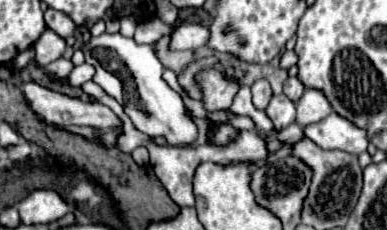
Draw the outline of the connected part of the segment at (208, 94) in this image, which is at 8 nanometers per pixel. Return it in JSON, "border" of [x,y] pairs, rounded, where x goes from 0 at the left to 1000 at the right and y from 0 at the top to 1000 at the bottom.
{"border":[[[532,304],[512,330],[512,357],[522,374],[522,443],[532,478],[584,478],[599,452],[605,409],[615,400],[610,357],[584,357],[558,304]]]}

